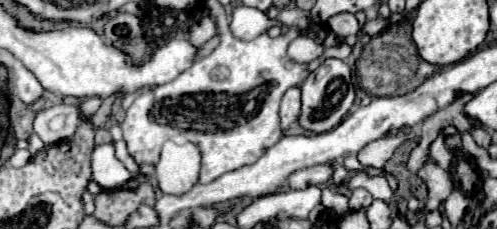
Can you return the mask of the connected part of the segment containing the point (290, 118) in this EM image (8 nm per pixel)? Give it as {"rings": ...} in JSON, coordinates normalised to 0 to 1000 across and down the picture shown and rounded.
{"rings":[[[586,384],[573,402],[565,437],[565,559],[581,568],[586,541],[598,533],[598,507],[606,498],[604,384]]]}

